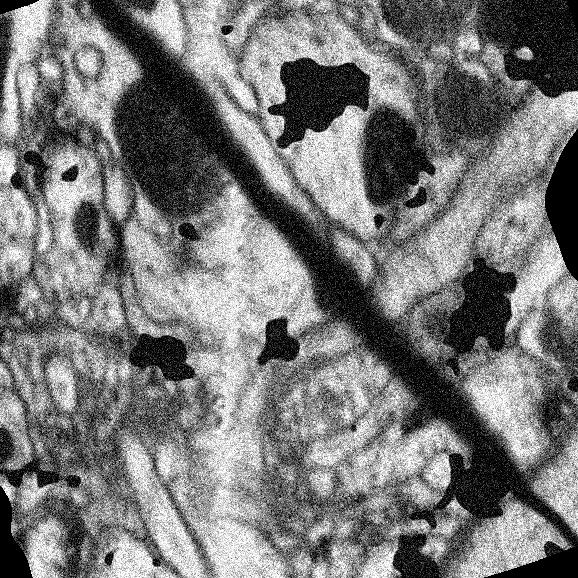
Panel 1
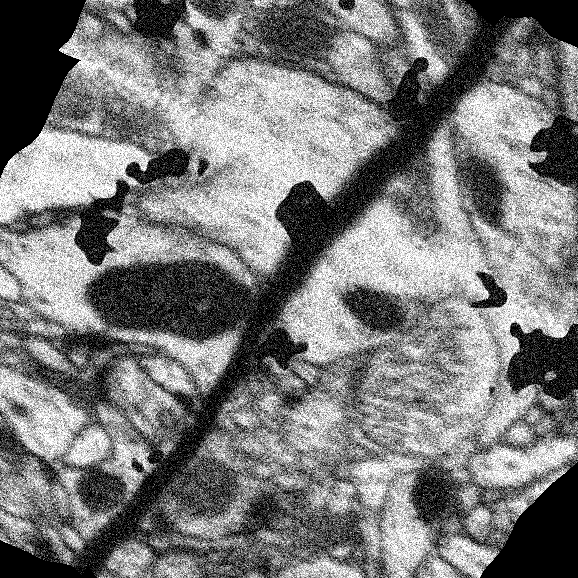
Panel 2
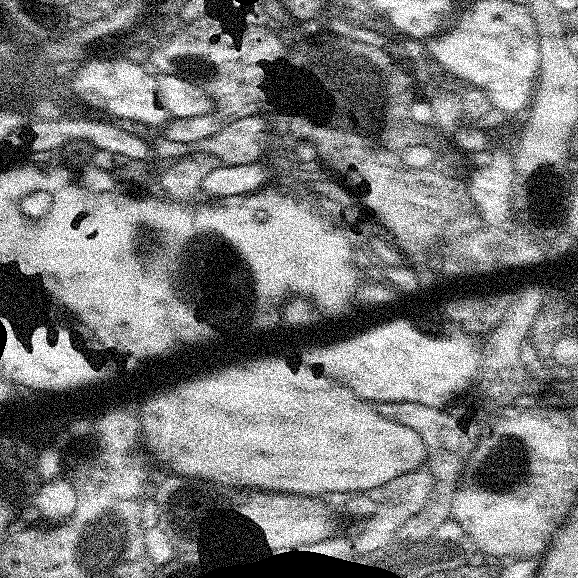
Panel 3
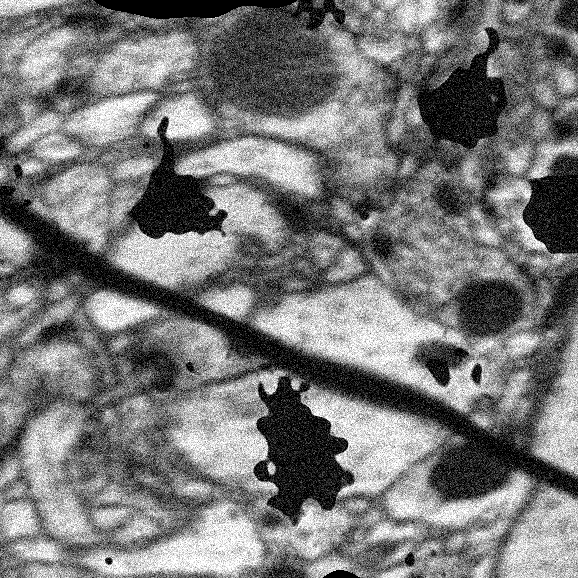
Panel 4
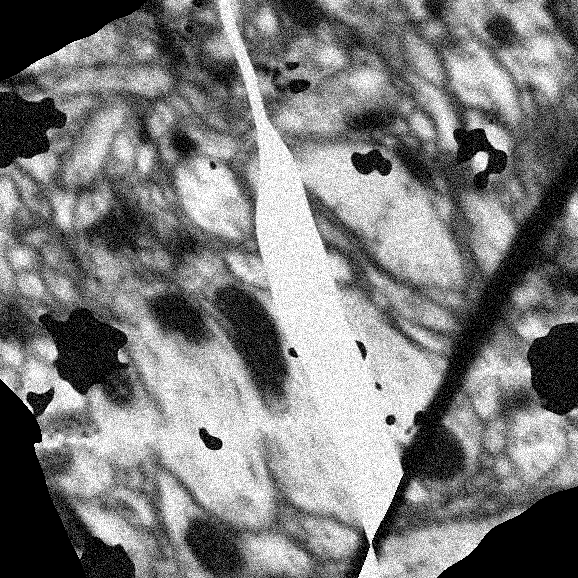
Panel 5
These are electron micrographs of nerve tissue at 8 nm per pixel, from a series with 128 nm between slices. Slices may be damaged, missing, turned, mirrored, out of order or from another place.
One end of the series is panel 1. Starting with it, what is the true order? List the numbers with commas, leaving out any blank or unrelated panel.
1, 2, 3, 4, 5

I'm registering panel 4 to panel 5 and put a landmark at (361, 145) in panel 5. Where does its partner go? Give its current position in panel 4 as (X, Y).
(131, 231)

